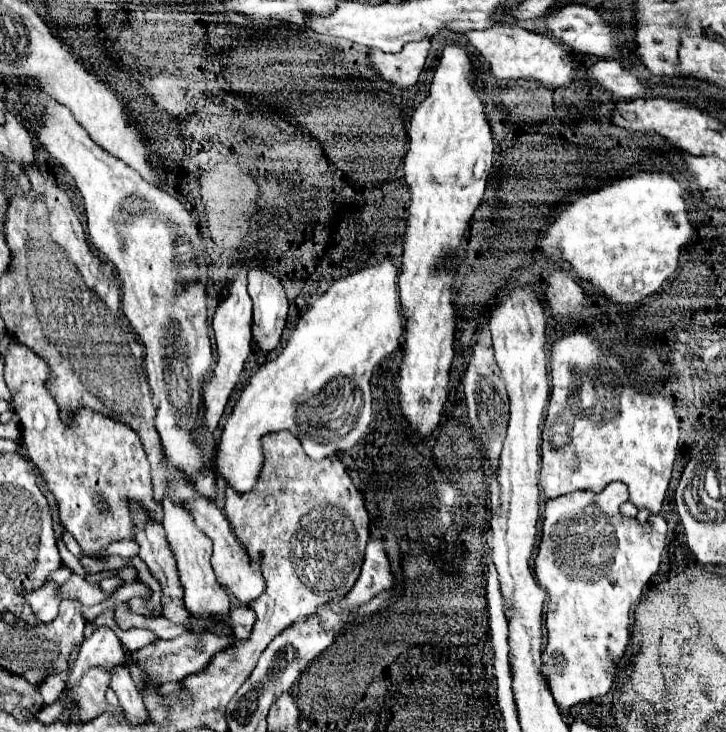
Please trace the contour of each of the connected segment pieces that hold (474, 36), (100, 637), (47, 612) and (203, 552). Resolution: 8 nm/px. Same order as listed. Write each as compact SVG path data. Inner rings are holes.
M494 26L488 30L470 30L466 32L466 40L486 58L490 64L490 72L498 78L524 78L524 80L536 80L544 86L568 86L572 82L578 82L578 68L570 54L564 54L562 44L554 42L550 36L542 32L532 32L522 26ZM564 54L564 60L562 60Z
M100 626L96 628L96 632L86 638L82 642L80 648L80 656L74 662L68 686L76 684L80 680L80 676L90 668L90 666L100 666L100 668L108 668L108 664L122 664L124 662L124 650L122 644L118 640L118 636L114 634L112 628L108 626Z
M48 582L48 586L44 584L42 588L38 588L38 590L34 590L26 596L28 604L32 606L32 612L38 616L40 622L48 624L56 618L58 606L60 606L60 600L62 600L60 588L62 586L58 582Z
M164 498L162 508L164 508L162 526L164 526L172 556L176 558L178 578L180 578L180 586L184 590L186 608L194 616L204 618L204 620L208 620L212 614L226 616L230 610L230 596L226 594L224 588L220 588L216 574L212 570L212 564L210 564L212 540L208 540L208 536L202 530L196 530L196 524L192 524L192 514L188 514L184 502L176 502L174 498Z

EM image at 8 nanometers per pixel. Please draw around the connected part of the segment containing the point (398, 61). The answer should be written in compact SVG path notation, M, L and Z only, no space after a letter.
M430 38L422 42L410 42L396 54L386 54L382 50L370 50L370 66L376 74L388 82L394 82L398 88L410 88L416 84L420 70L430 48Z

